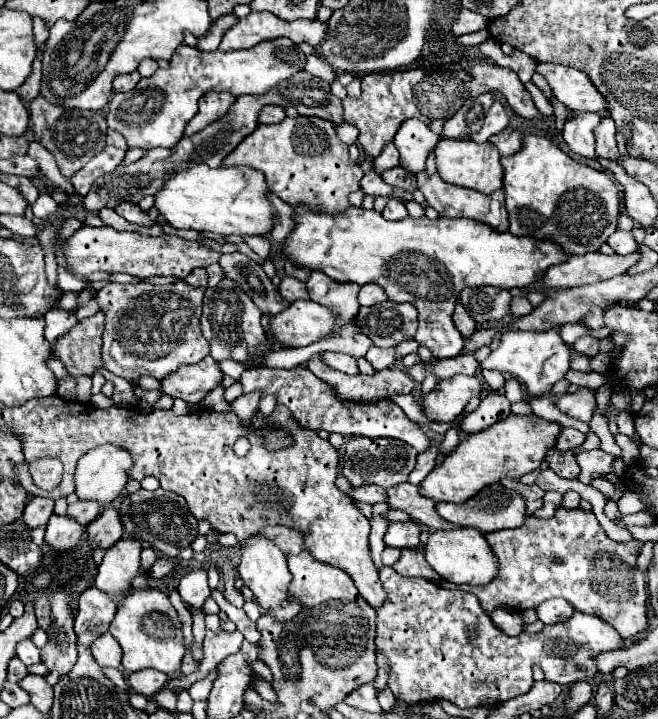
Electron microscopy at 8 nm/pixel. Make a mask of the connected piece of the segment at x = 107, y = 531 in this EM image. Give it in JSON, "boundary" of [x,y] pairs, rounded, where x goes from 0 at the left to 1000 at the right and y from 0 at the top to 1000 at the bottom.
{"boundary":[[[172,704],[160,707],[150,715],[150,720],[144,720],[144,726],[132,732],[132,740],[135,740],[135,757],[153,757],[157,762],[169,762],[175,754],[184,751],[190,740],[181,709]]]}

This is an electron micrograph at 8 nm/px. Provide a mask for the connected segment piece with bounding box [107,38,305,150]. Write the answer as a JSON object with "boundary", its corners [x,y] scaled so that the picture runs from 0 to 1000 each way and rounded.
{"boundary":[[[436,53],[400,56],[375,70],[354,72],[305,72],[284,61],[272,64],[257,83],[254,95],[242,95],[233,106],[217,108],[202,131],[175,131],[166,142],[163,172],[166,178],[184,184],[193,192],[196,206],[236,206],[251,203],[260,206],[266,197],[278,192],[278,181],[284,170],[299,156],[299,139],[318,125],[327,128],[351,128],[357,136],[369,131],[394,134],[418,122],[427,111],[442,108],[445,103],[464,95],[464,75],[451,67],[448,58]]]}

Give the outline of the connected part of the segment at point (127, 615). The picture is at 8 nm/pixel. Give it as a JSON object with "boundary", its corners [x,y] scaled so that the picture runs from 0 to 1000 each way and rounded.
{"boundary":[[[205,821],[190,829],[178,843],[178,854],[166,871],[166,879],[187,901],[187,929],[193,935],[233,929],[263,940],[263,935],[278,921],[281,885],[275,876],[275,862],[254,826],[245,821]]]}

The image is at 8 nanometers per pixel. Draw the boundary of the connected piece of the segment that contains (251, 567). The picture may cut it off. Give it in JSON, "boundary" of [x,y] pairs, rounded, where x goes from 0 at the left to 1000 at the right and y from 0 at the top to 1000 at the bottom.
{"boundary":[[[381,743],[369,759],[366,759],[366,779],[360,787],[363,804],[369,812],[388,826],[394,843],[415,854],[421,862],[442,862],[448,854],[454,854],[454,837],[436,834],[436,815],[442,809],[442,796],[436,790],[436,776],[424,759],[418,759],[409,748],[394,748],[394,743]]]}

